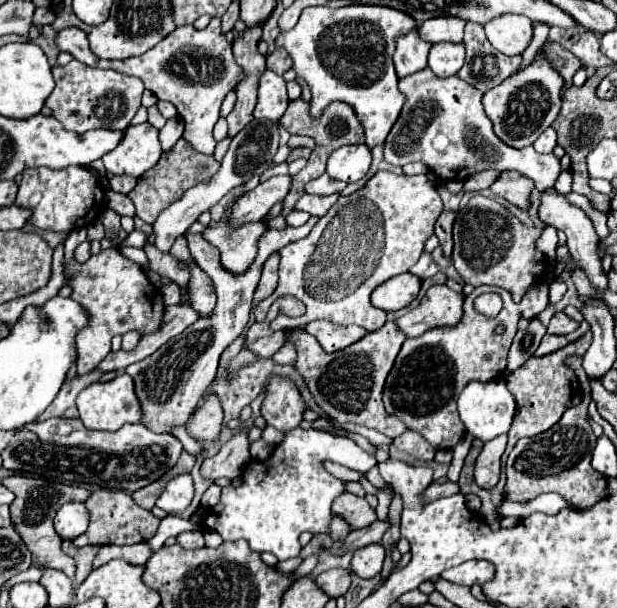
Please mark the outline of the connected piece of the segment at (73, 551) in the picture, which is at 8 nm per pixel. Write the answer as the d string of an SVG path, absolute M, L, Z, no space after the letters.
M64 540L62 542L62 550L64 550L64 554L68 554L68 556L72 556L74 560L76 560L76 576L74 576L74 586L80 586L82 582L84 582L84 578L92 572L92 562L94 562L94 558L96 558L96 554L98 554L98 550L100 550L102 546L82 546L82 548L78 548L78 546L74 546L72 542L68 542L68 540Z

